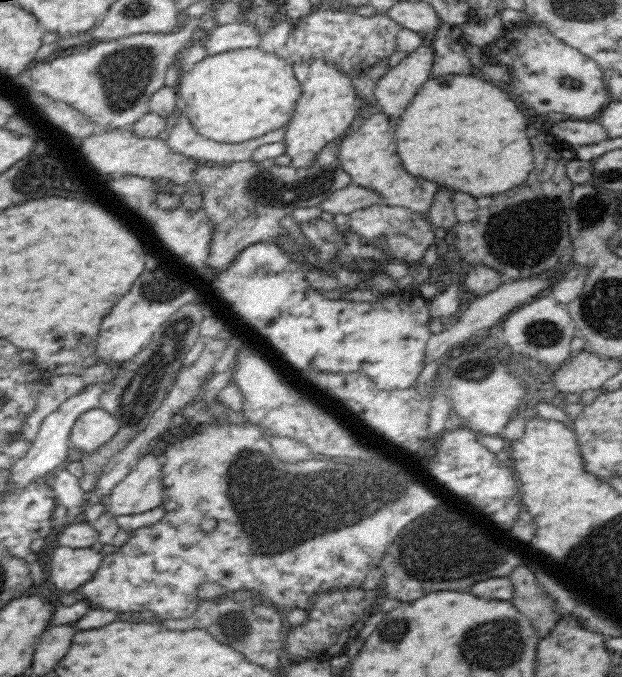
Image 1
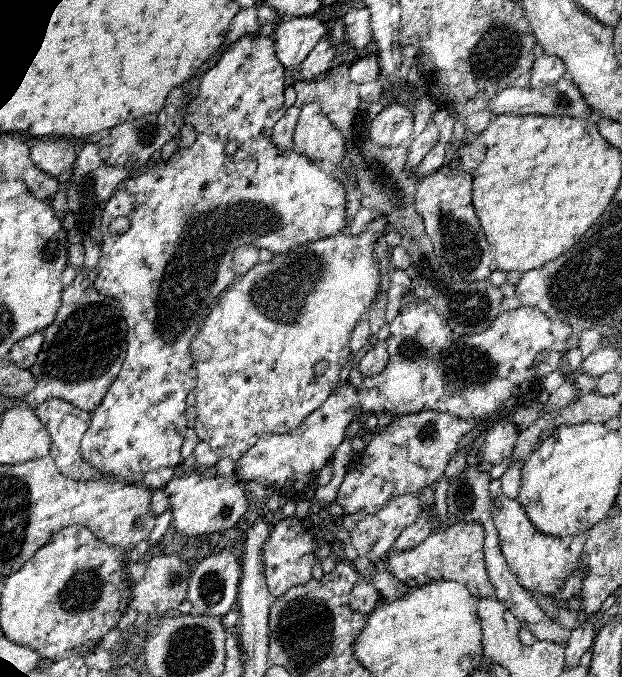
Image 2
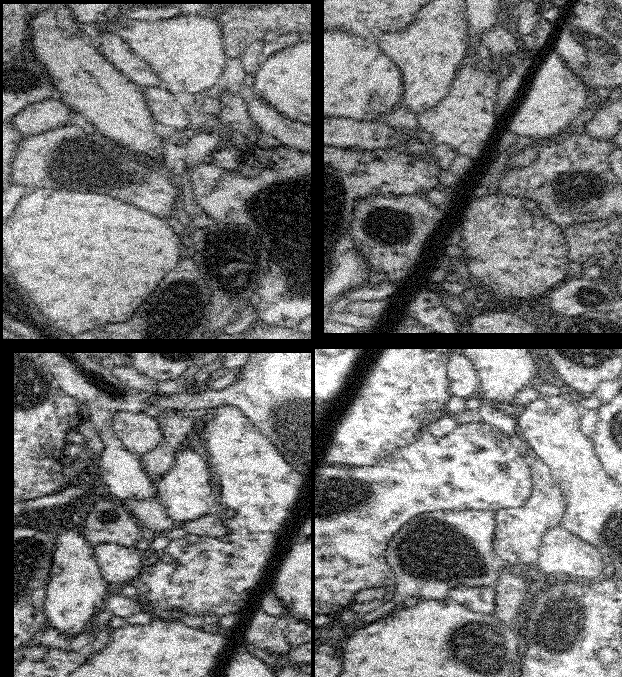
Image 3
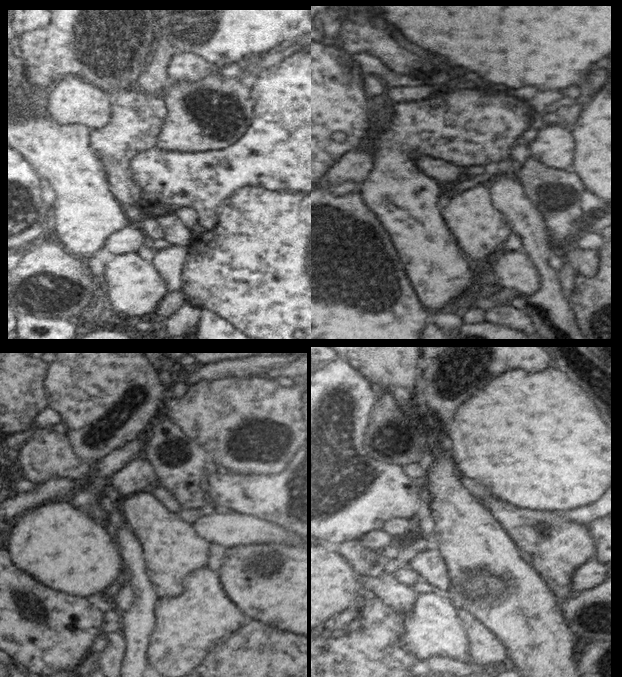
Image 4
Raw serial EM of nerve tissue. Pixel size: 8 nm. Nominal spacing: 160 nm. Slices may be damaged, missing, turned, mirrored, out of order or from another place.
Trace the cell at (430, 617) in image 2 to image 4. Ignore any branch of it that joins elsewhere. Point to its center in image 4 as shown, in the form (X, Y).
(71, 552)

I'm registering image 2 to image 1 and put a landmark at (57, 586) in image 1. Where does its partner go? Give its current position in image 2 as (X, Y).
(281, 16)

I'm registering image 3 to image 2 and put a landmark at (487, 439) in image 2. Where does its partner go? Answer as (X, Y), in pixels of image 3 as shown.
(350, 172)

